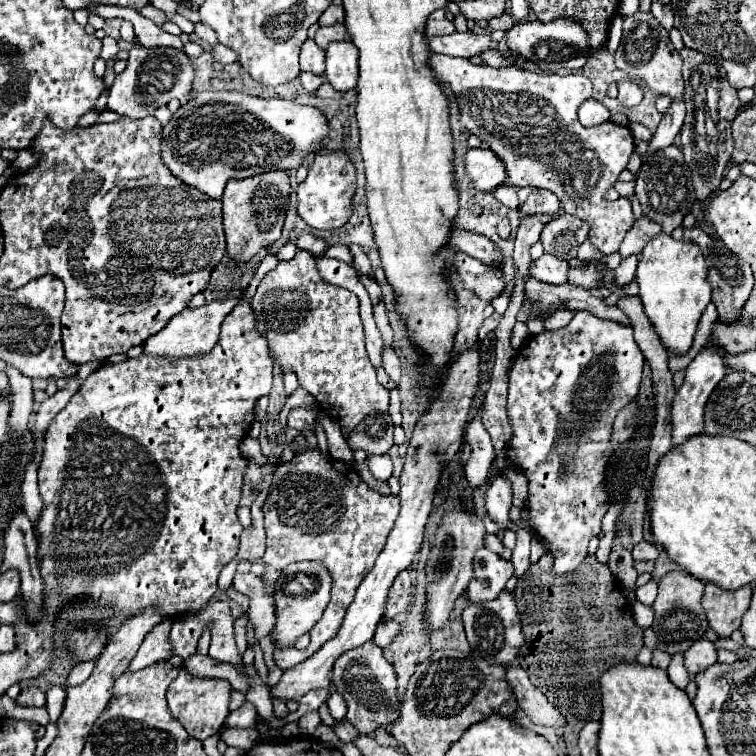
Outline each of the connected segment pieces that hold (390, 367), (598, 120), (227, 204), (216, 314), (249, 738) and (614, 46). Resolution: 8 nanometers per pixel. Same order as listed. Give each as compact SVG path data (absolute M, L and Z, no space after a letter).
M382 346L382 365L387 374L398 384L401 377L401 364L392 346Z
M590 98L588 102L584 102L578 110L578 118L584 126L596 126L596 124L602 124L602 122L608 122L610 120L610 110L596 102L594 98Z
M264 172L246 180L230 180L222 196L228 258L236 262L248 262L262 248L272 246L280 238L288 200L290 178L286 172Z
M226 298L226 300L216 300L210 304L204 304L202 308L186 308L184 312L180 312L178 316L174 316L168 326L164 330L160 330L158 334L150 336L144 344L144 352L154 354L154 356L166 356L166 358L184 358L184 356L200 356L204 352L210 352L212 346L218 342L218 334L220 334L220 326L226 318L226 314L230 314L230 310L238 304L238 298Z
M221 729L218 734L227 746L244 751L251 749L259 738L259 732L256 729Z
M617 15L610 24L607 40L607 48L609 52L615 53L622 41L622 23L623 17Z

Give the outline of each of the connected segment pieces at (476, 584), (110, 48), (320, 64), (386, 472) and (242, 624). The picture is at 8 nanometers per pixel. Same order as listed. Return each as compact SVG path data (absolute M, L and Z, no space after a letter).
M480 548L476 552L474 562L474 578L468 586L468 598L470 602L488 602L498 598L500 592L504 592L506 582L514 574L512 562L506 562L504 558L496 556L488 548Z
M106 36L106 38L102 40L102 44L104 44L104 46L102 46L102 58L116 62L116 60L118 60L118 42L116 42L114 38L108 38L108 36Z
M308 38L302 44L302 52L300 52L300 70L302 72L314 72L314 74L324 74L324 50L318 48L318 44Z
M382 454L378 458L370 458L370 470L374 474L374 478L378 480L388 480L392 474L392 460L388 454Z
M240 616L236 622L234 622L234 630L236 630L236 644L238 644L238 650L240 654L246 652L248 648L248 642L246 642L246 622L248 622L248 616Z

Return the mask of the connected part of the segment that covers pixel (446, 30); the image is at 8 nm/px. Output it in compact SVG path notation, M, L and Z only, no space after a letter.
M438 10L428 18L426 38L430 38L430 36L446 36L446 34L454 34L454 32L456 32L456 26L454 26L454 22L446 20L444 10Z

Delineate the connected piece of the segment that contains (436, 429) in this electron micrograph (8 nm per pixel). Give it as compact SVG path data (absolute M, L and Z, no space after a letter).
M472 344L470 348L462 350L460 356L456 358L456 362L448 368L448 376L446 376L446 382L442 384L440 396L430 404L430 410L424 416L420 416L420 420L414 428L414 434L410 438L408 452L406 452L406 462L404 462L402 474L400 474L400 494L398 494L400 514L388 536L386 548L380 552L374 568L366 574L366 578L358 586L356 596L346 610L346 616L344 616L344 622L342 622L338 634L332 640L328 640L326 646L322 646L312 658L300 662L294 668L284 670L280 682L270 690L270 698L284 700L284 702L300 700L308 690L322 688L322 686L328 688L330 686L328 674L332 672L332 664L336 662L336 658L342 652L362 646L364 642L372 640L376 624L384 616L388 590L390 590L394 578L402 570L410 568L410 564L414 562L416 554L422 548L424 528L426 528L426 522L428 522L428 516L432 510L434 488L438 484L438 472L440 472L442 460L450 460L462 448L464 430L466 430L466 424L470 422L470 408L472 408L472 400L476 398L478 384L480 384L480 348L476 344Z

